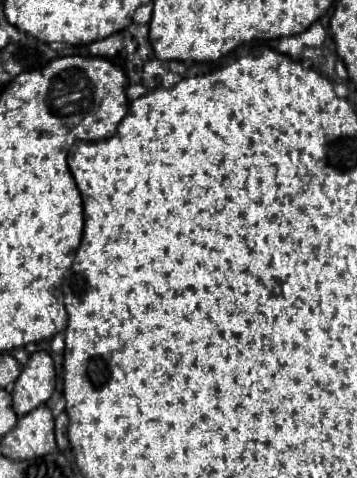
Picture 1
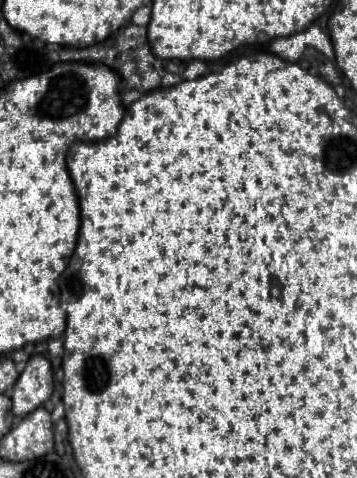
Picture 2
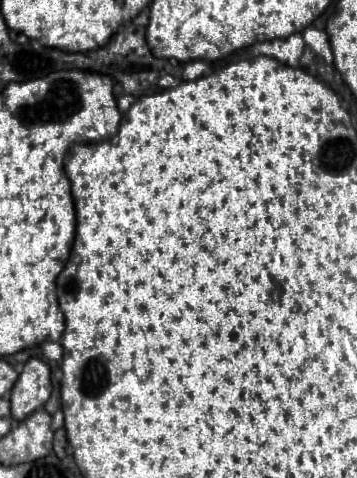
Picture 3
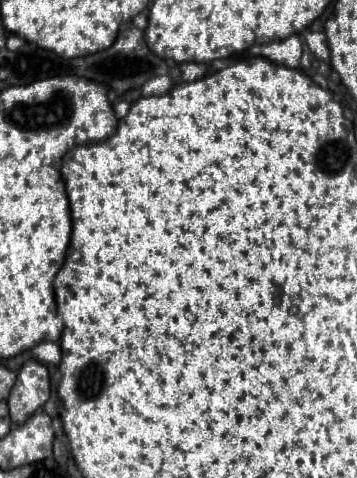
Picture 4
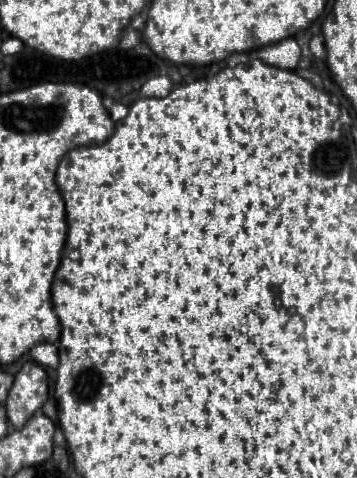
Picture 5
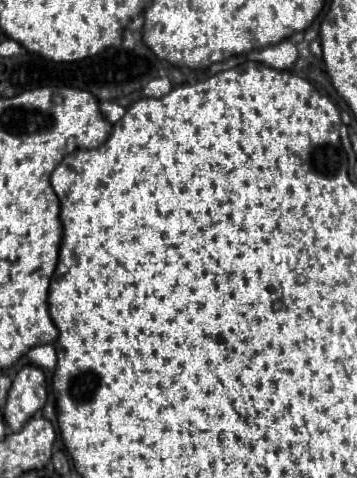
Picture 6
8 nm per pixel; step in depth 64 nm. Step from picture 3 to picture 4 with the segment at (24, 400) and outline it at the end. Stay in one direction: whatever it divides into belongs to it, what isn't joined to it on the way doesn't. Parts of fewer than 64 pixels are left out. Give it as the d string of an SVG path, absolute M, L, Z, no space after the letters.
M28 360L22 366L16 384L8 396L12 422L22 424L30 414L44 406L48 396L50 396L48 368L38 360Z

